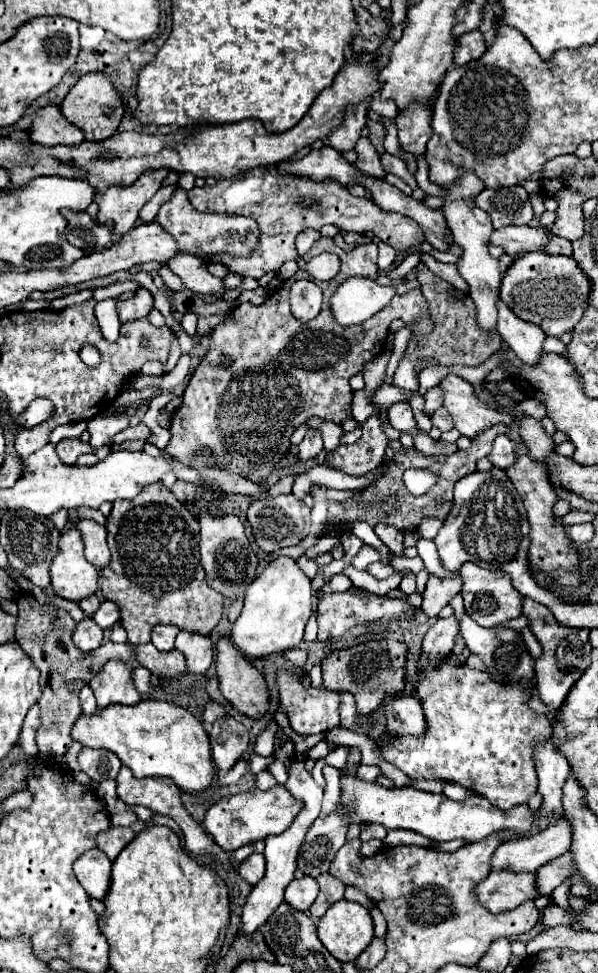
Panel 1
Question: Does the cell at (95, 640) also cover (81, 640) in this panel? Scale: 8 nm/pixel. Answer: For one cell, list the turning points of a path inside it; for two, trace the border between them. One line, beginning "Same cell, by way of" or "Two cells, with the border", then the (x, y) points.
Same cell, by way of (86, 642)

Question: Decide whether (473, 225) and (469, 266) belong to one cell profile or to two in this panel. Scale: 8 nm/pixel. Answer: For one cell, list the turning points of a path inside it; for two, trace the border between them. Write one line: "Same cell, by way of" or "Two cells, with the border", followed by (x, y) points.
Same cell, by way of (473, 246)

